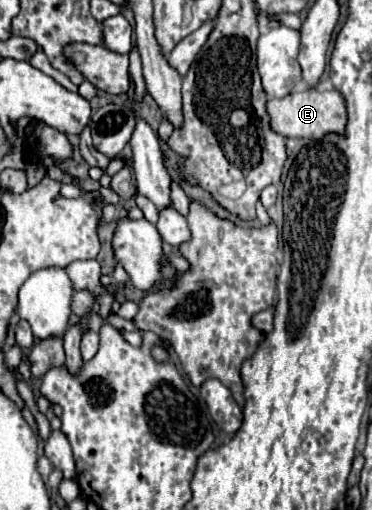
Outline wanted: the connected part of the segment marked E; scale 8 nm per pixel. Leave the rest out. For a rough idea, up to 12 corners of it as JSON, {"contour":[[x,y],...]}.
{"contour":[[316,87],[266,103],[272,129],[320,141],[344,135],[340,91]]}

